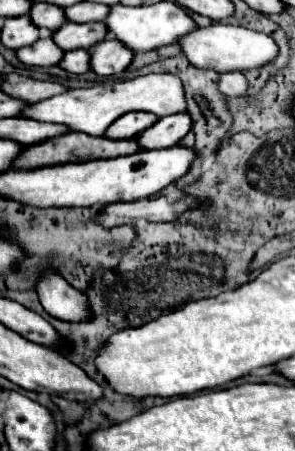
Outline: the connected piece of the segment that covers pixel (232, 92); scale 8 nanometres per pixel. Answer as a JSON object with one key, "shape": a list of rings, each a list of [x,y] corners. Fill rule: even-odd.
{"shape":[[[225,73],[225,75],[221,75],[219,89],[221,89],[221,93],[225,93],[229,97],[243,97],[243,95],[247,95],[249,81],[245,79],[243,73]]]}

